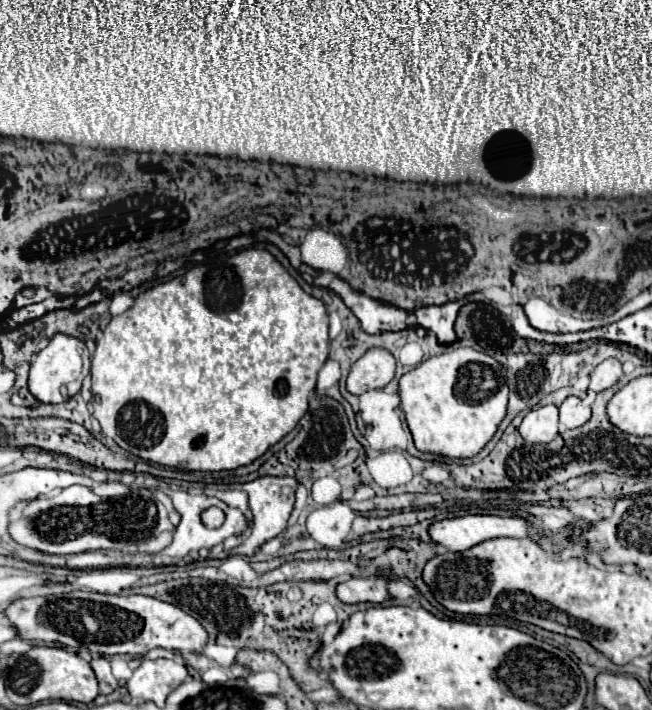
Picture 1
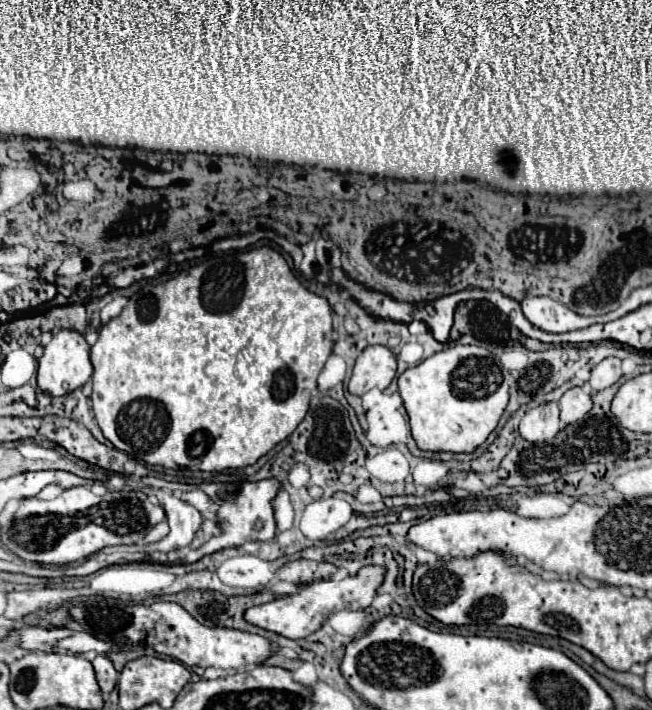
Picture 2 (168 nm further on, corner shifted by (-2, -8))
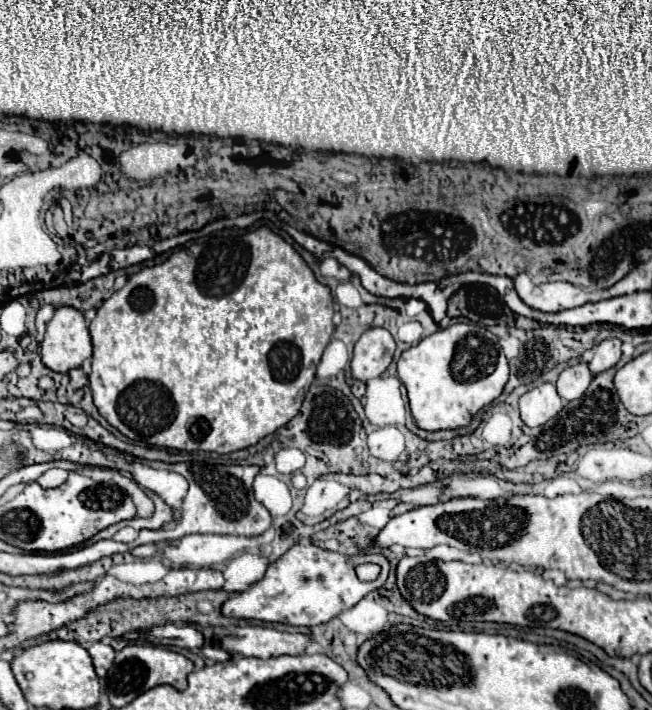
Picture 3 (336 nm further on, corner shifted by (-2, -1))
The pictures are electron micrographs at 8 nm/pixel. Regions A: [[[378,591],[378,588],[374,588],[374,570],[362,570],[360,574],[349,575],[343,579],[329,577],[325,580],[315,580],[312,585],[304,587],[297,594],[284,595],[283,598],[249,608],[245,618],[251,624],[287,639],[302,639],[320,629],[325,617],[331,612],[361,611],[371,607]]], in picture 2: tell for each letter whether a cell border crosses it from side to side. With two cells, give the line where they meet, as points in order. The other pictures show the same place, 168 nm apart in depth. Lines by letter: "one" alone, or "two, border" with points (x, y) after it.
A: one

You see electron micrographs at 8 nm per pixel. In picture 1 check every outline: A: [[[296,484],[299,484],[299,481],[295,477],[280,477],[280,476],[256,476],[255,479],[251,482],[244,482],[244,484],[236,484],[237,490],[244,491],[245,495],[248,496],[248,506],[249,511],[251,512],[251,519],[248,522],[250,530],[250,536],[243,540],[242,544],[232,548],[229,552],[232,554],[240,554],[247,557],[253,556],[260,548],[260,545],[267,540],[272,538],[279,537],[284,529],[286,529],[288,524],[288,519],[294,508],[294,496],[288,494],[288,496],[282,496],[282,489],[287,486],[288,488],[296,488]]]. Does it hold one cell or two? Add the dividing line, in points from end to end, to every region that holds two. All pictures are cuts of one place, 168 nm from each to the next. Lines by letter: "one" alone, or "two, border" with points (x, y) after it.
A: one

